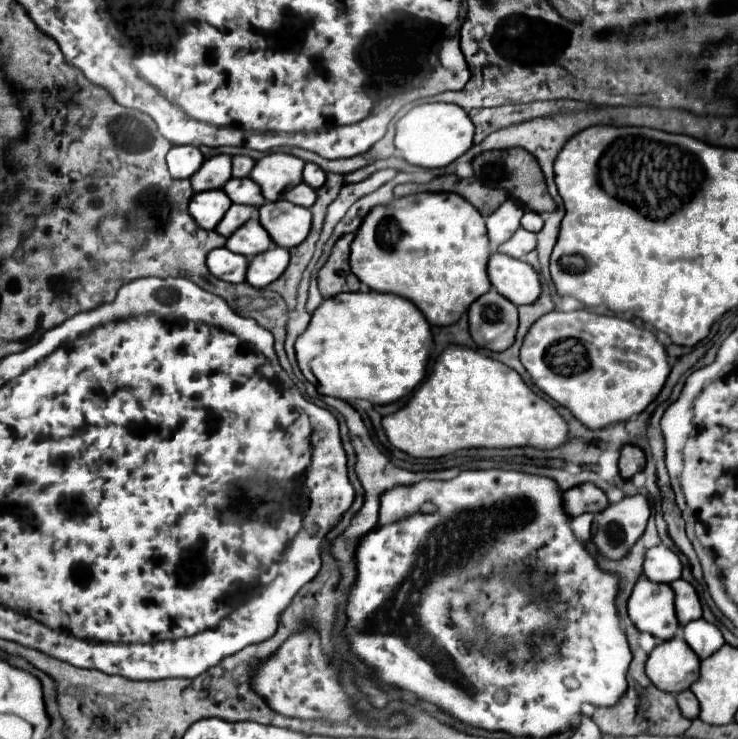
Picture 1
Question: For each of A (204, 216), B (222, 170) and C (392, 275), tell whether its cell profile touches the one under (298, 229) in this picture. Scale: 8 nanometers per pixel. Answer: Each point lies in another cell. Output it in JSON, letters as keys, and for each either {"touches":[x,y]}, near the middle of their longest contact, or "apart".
{"A":"apart","B":"apart","C":"apart"}

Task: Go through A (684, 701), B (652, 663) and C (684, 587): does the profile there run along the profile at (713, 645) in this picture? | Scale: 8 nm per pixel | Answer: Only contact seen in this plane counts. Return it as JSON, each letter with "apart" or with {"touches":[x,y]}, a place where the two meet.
{"A":"apart","B":{"touches":[690,647]},"C":{"touches":[691,621]}}

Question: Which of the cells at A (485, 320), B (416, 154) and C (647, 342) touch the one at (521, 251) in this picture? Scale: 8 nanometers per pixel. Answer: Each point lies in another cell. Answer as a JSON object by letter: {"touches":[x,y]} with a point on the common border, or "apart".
{"A":"apart","B":"apart","C":"apart"}

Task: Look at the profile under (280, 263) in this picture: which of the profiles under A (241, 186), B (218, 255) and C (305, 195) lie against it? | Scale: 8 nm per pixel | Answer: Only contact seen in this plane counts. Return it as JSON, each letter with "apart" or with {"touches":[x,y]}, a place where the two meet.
{"A":"apart","B":{"touches":[246,269]},"C":"apart"}

